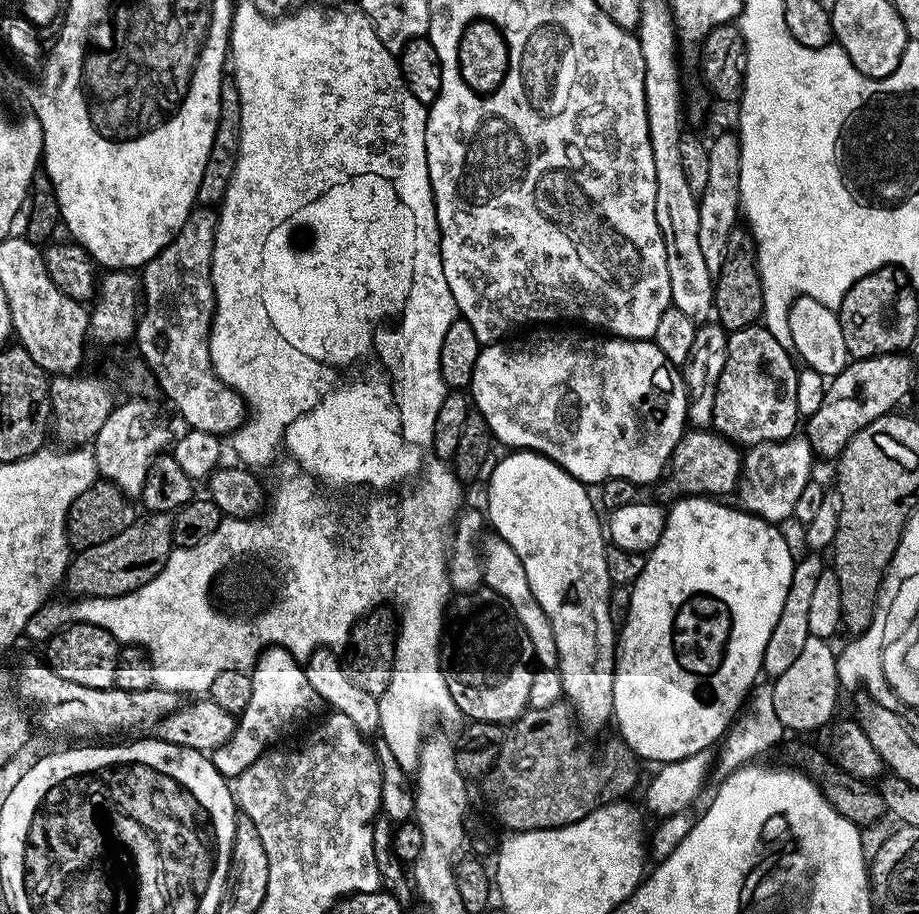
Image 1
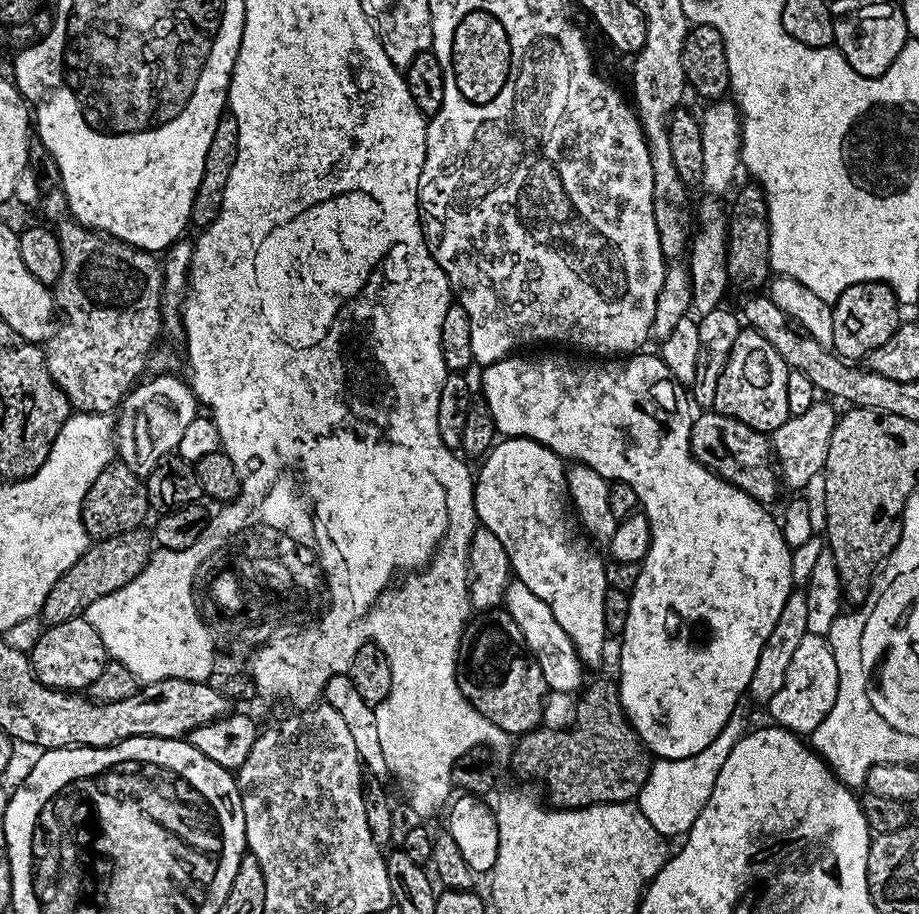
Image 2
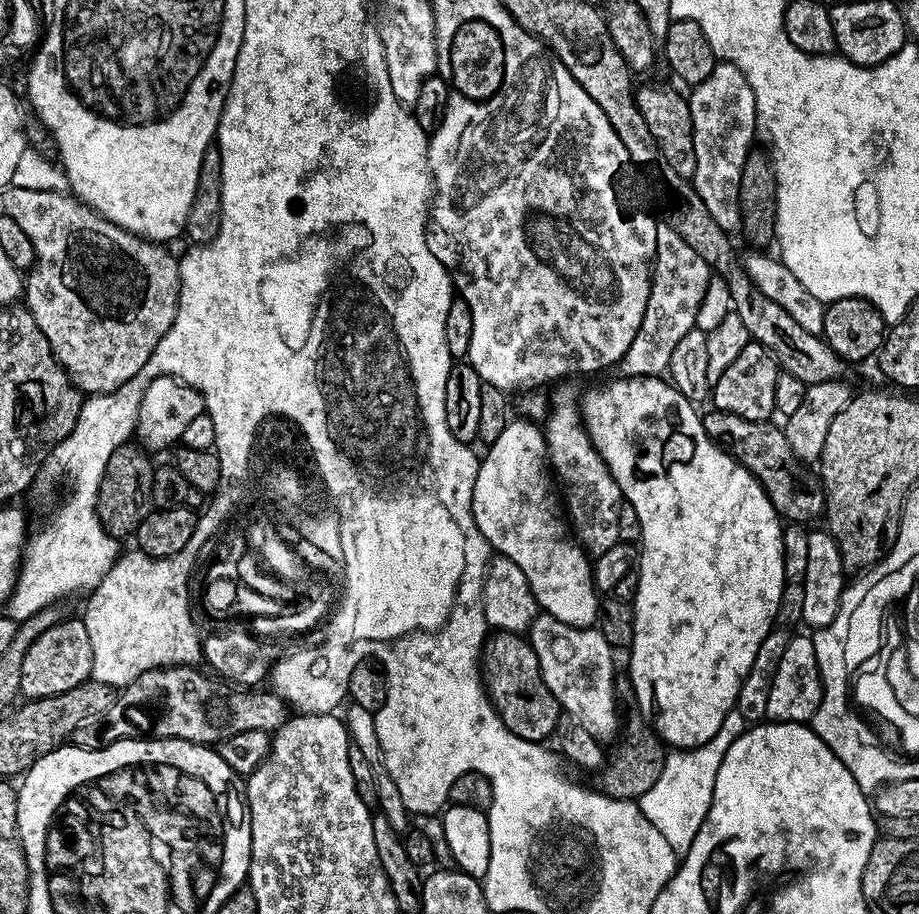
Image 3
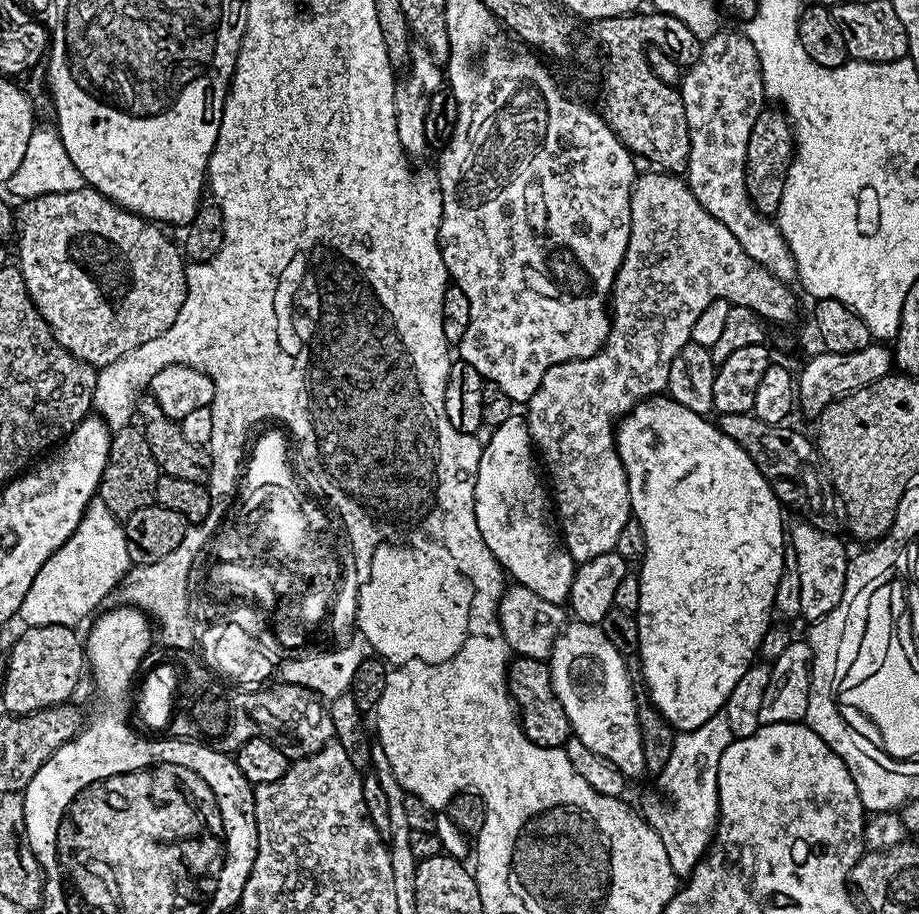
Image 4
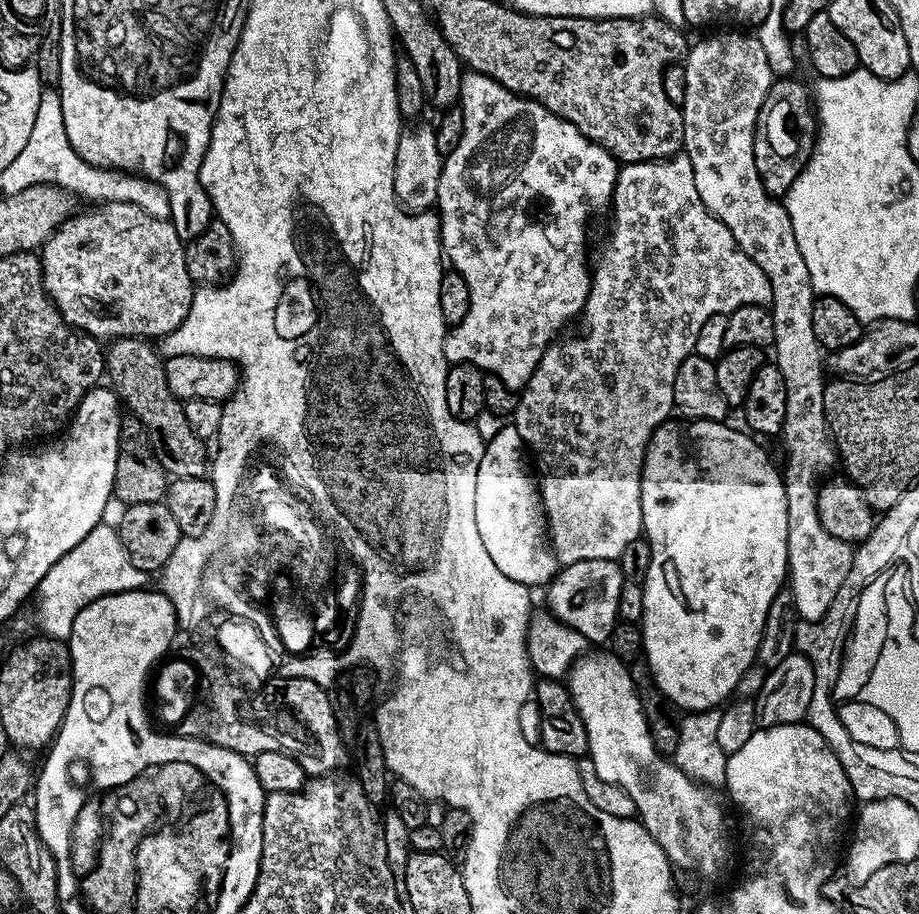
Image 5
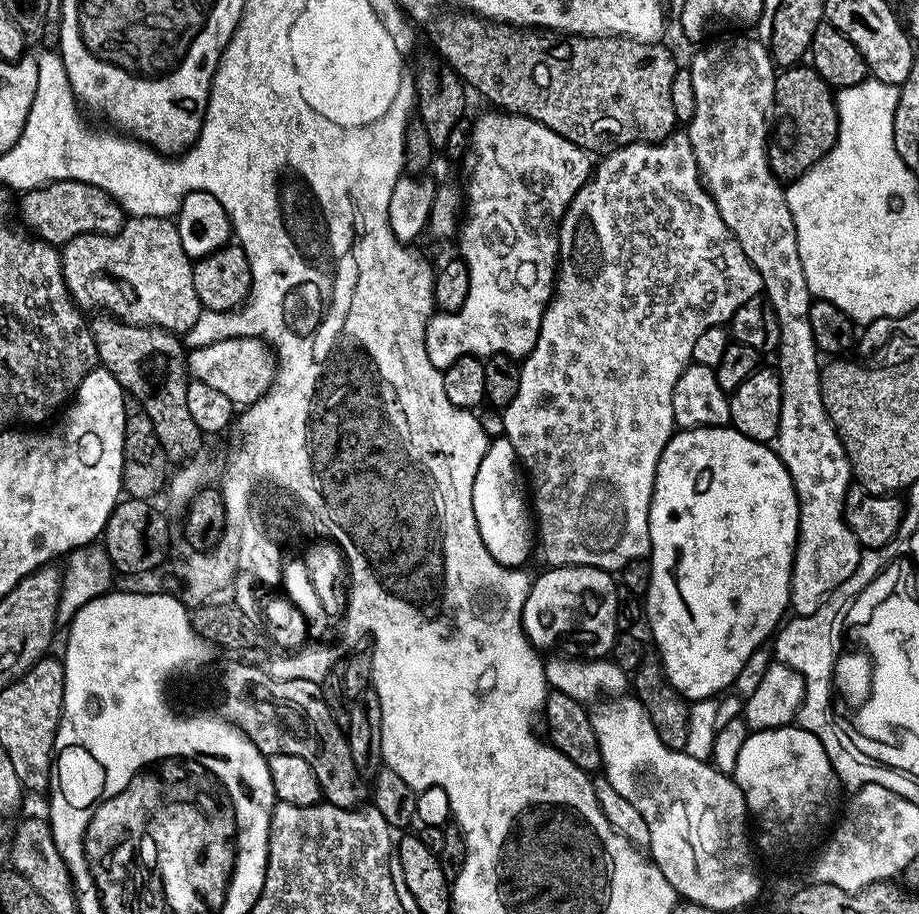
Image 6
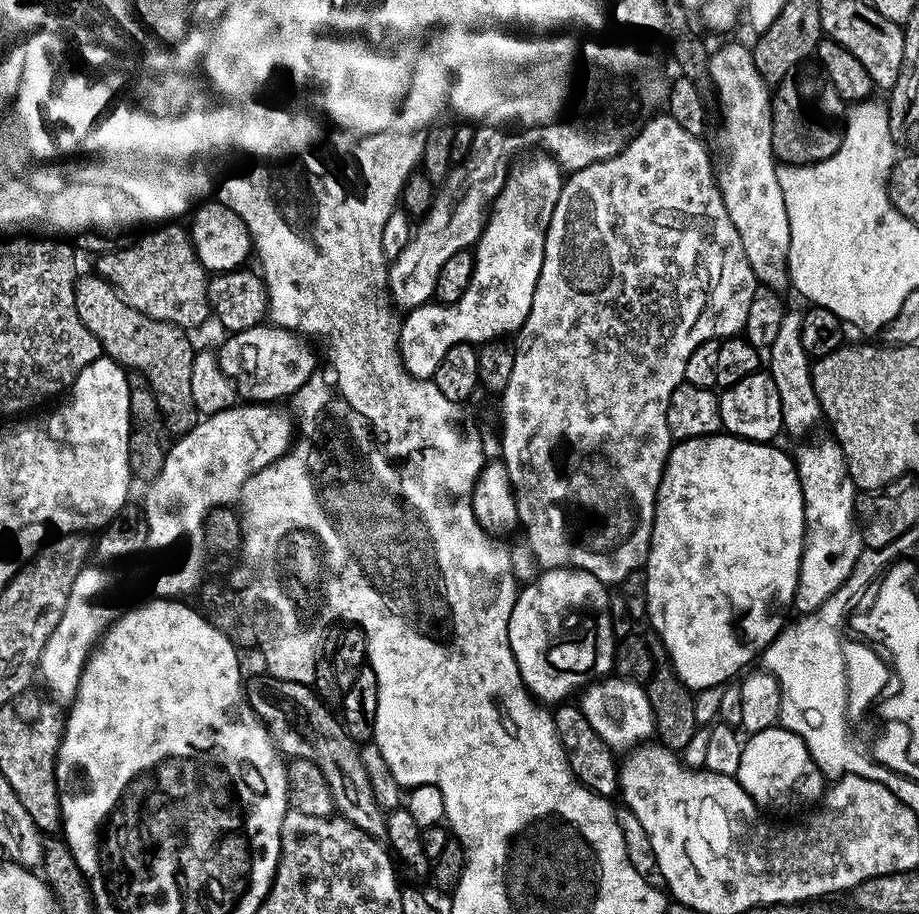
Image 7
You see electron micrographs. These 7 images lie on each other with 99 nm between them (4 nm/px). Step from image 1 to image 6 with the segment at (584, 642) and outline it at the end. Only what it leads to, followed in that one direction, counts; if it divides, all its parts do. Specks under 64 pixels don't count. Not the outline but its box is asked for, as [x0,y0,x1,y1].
[472,438,534,568]

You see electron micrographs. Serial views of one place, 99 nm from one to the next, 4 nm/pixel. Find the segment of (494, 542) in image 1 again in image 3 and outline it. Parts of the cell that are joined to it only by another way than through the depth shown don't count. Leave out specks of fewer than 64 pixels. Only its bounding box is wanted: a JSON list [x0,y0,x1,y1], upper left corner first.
[526,614,622,742]

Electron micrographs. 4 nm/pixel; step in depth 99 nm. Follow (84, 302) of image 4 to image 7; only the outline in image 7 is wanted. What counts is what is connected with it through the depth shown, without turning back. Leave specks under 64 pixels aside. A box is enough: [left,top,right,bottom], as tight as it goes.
[94,222,209,330]

